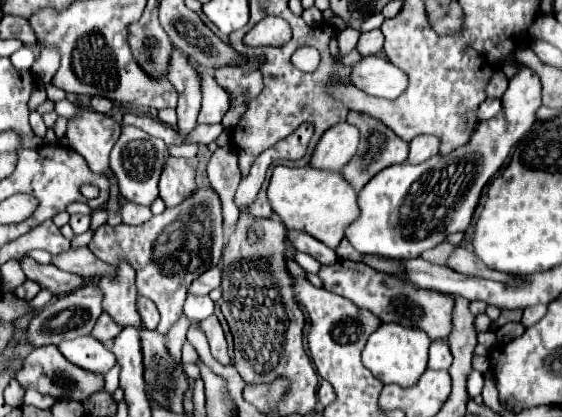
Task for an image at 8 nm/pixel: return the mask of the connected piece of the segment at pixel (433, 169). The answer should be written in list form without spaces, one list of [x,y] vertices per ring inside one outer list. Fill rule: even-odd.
[[[520,67],[518,75],[510,79],[506,93],[502,95],[502,113],[490,121],[482,121],[476,125],[472,137],[462,147],[454,149],[450,155],[434,155],[420,165],[394,165],[386,171],[380,171],[366,183],[366,187],[358,193],[360,217],[348,227],[348,241],[360,253],[378,253],[392,259],[414,259],[420,257],[422,251],[436,247],[448,235],[456,231],[464,231],[470,225],[472,213],[478,205],[482,187],[494,177],[494,173],[504,165],[510,155],[510,149],[532,129],[536,121],[536,111],[540,107],[540,79],[528,69]]]

